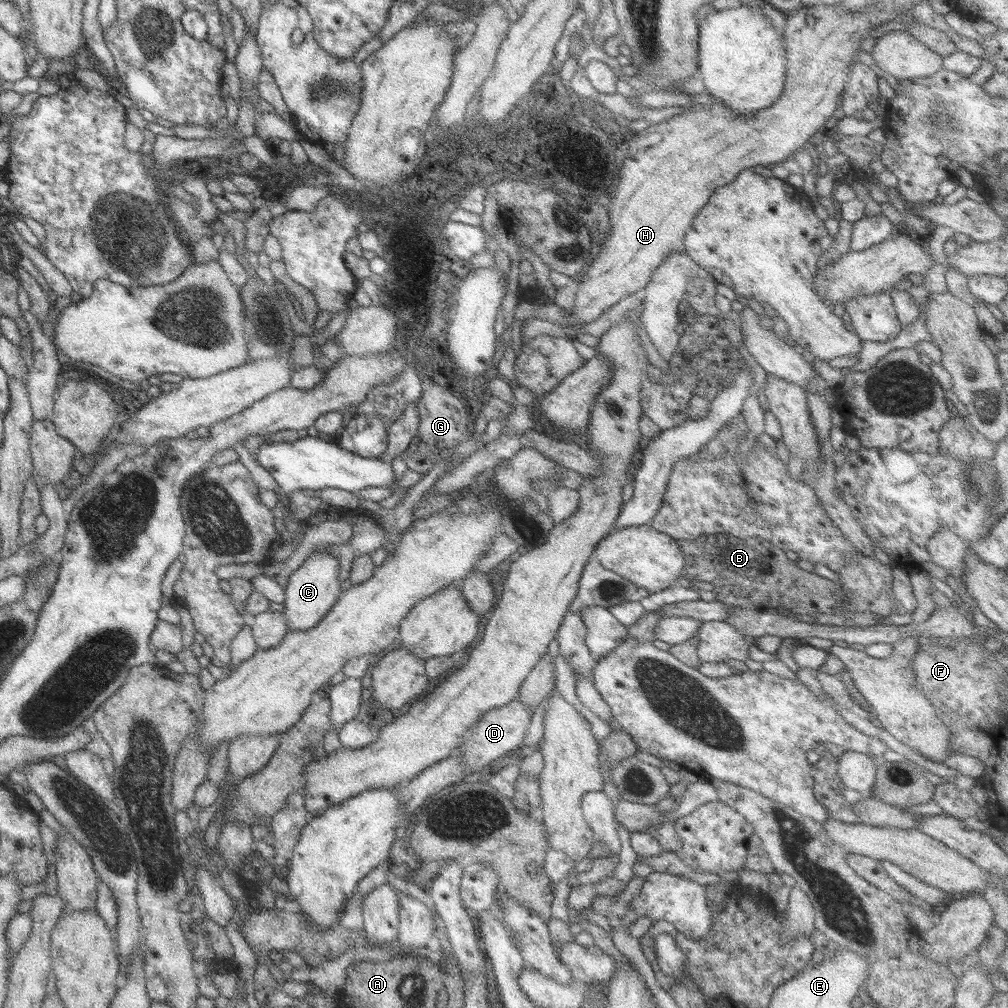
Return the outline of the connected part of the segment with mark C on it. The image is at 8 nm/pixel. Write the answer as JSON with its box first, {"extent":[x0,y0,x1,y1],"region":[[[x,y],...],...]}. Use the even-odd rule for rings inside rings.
{"extent":[282,548,343,632],"region":[[[323,548],[311,552],[307,558],[289,575],[284,586],[284,599],[282,600],[282,615],[285,617],[287,630],[303,632],[313,628],[327,611],[335,604],[341,594],[343,585],[338,580],[339,566],[335,559],[323,551]]]}

